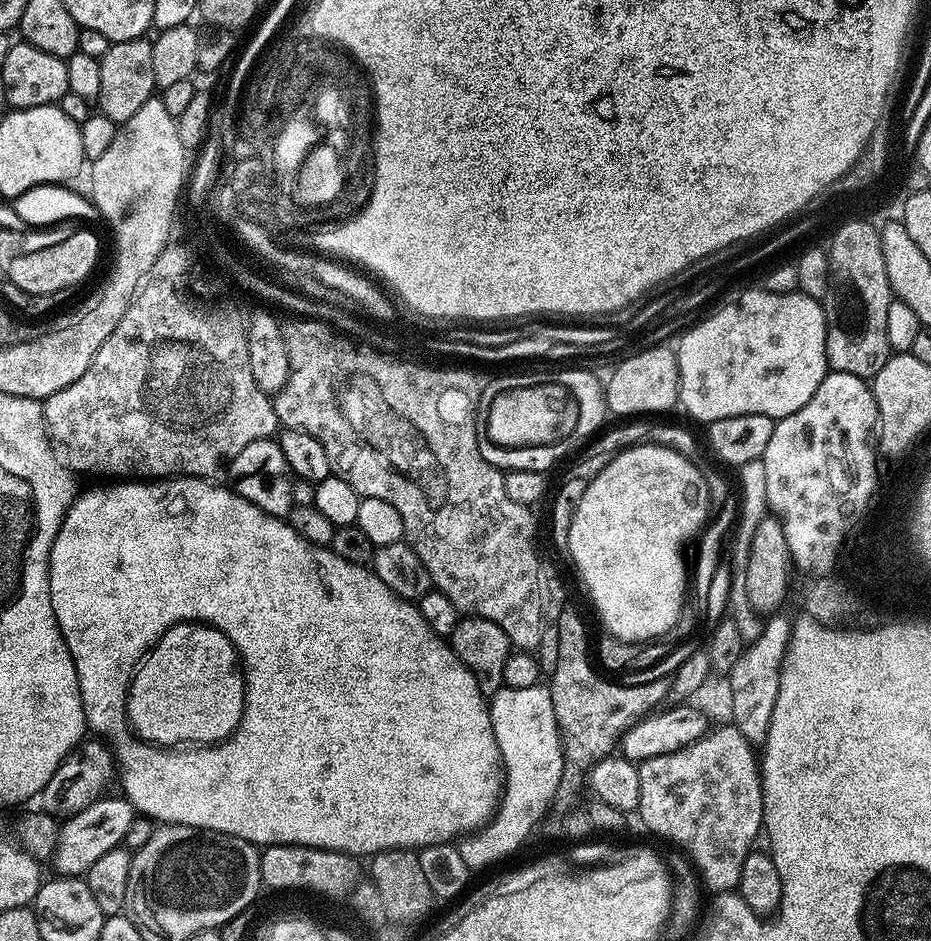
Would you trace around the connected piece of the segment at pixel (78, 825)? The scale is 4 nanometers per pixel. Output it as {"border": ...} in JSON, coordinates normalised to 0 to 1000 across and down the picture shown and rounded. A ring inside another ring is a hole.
{"border":[[[120,845],[102,850],[97,857],[92,857],[92,861],[72,868],[64,876],[64,889],[58,911],[61,922],[59,926],[63,930],[89,932],[97,925],[97,920],[101,920],[101,916],[105,916],[105,912],[114,908],[114,903],[122,903],[132,898],[135,882],[140,882],[140,874],[144,874],[148,864],[136,848]]]}

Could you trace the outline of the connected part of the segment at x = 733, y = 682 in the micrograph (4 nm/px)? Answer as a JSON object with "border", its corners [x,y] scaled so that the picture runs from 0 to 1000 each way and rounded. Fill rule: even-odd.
{"border":[[[829,652],[824,656],[823,662],[815,668],[816,677],[800,688],[796,698],[781,721],[784,732],[787,733],[787,761],[785,768],[810,793],[820,792],[825,785],[827,763],[831,759],[831,746],[836,746],[838,732],[838,713],[842,710],[842,696],[846,693],[846,683],[851,678],[852,660],[845,659],[839,652]]]}

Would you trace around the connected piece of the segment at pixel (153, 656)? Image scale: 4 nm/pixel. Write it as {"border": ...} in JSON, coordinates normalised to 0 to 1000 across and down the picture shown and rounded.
{"border":[[[194,661],[164,683],[141,715],[135,764],[141,777],[160,792],[231,793],[248,782],[262,761],[262,729],[262,712],[245,675],[218,661]]]}

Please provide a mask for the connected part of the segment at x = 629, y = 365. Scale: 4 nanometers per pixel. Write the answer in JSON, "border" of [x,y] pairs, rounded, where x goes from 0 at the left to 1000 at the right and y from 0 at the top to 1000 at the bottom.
{"border":[[[706,368],[704,370],[687,370],[680,378],[675,378],[670,384],[662,387],[655,410],[649,414],[649,424],[654,439],[657,438],[662,444],[683,444],[689,440],[700,440],[696,438],[713,438],[716,434],[727,433],[730,423],[730,394],[726,384],[725,373],[718,368]]]}

